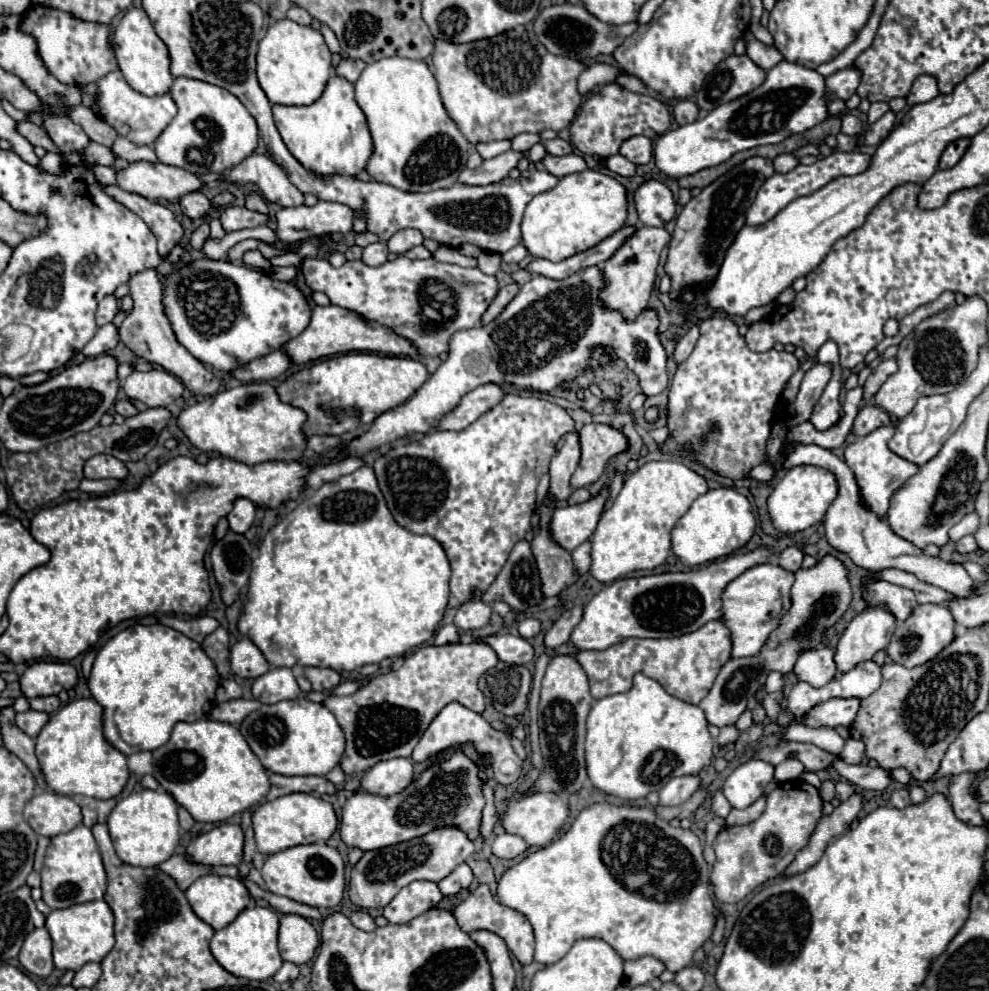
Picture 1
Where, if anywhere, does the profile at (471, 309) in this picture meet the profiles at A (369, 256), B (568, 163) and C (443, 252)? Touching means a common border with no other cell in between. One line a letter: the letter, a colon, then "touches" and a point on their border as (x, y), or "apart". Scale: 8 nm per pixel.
A: touches (372, 265)
B: apart
C: touches (452, 263)

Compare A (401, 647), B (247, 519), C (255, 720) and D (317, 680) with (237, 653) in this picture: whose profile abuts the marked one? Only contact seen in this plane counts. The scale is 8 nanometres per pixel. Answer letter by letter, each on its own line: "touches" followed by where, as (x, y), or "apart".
A: touches (259, 649)
B: apart
C: apart
D: apart

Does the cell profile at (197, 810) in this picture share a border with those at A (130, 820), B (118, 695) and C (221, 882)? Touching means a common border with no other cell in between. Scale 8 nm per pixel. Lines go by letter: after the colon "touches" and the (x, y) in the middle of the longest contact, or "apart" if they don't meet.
A: touches (171, 795)
B: touches (173, 728)
C: apart

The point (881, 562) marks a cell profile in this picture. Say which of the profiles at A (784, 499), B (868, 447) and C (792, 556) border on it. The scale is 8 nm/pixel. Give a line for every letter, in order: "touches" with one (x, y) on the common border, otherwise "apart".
A: touches (825, 469)
B: touches (859, 489)
C: apart

